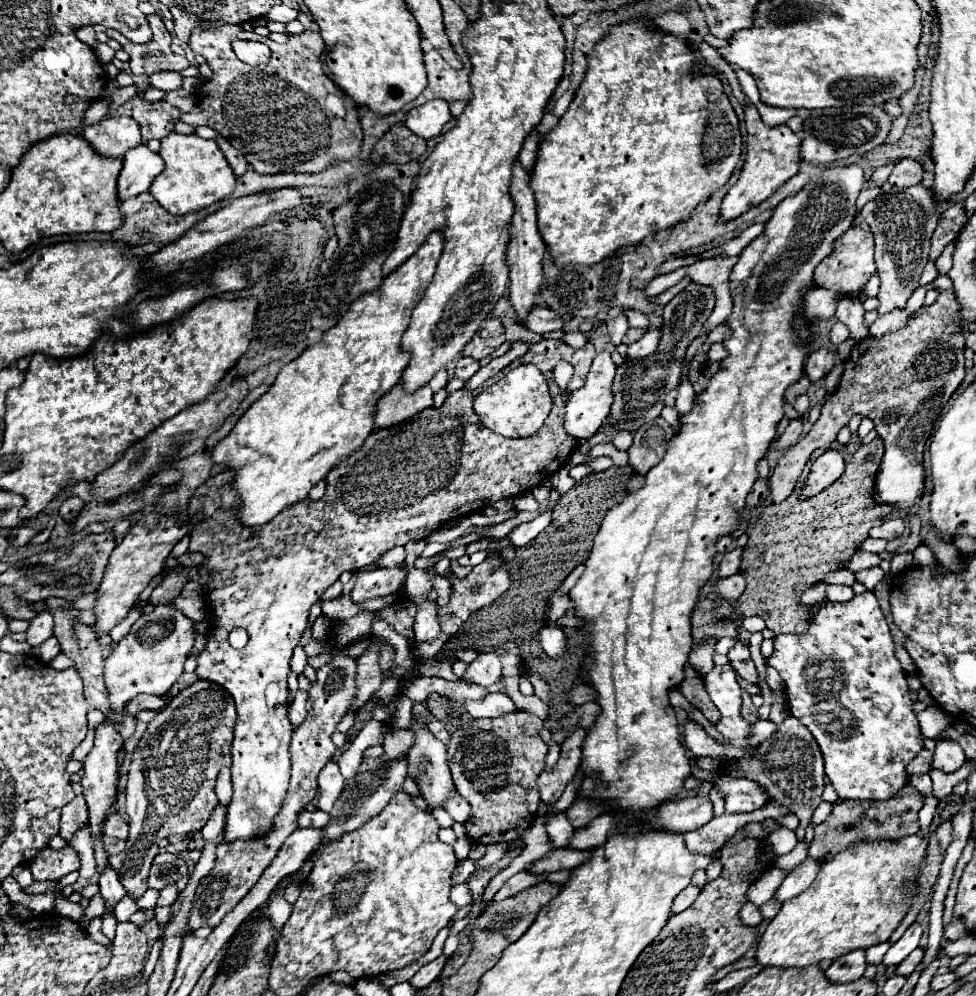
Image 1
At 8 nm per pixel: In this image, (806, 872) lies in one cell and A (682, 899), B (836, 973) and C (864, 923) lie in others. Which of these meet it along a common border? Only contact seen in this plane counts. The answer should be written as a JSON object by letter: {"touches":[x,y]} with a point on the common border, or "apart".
{"A":"apart","B":"apart","C":{"touches":[807,888]}}

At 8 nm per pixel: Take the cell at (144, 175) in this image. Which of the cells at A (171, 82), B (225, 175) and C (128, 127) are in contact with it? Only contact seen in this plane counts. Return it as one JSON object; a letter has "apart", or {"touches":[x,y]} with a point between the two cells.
{"A":"apart","B":{"touches":[159,172]},"C":{"touches":[130,149]}}

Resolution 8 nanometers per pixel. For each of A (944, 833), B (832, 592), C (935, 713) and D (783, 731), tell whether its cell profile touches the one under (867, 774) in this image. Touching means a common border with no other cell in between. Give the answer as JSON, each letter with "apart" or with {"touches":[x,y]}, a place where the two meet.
{"A":"apart","B":{"touches":[840,601]},"C":{"touches":[919,726]},"D":{"touches":[814,738]}}

